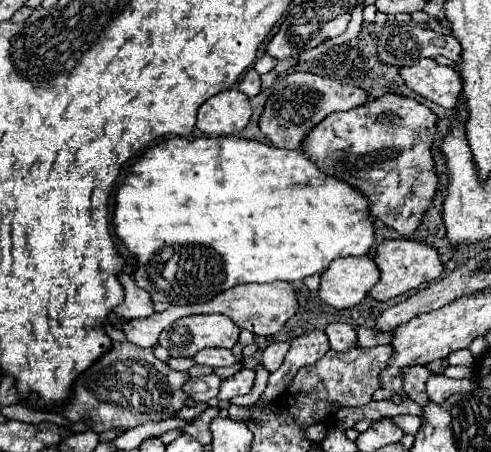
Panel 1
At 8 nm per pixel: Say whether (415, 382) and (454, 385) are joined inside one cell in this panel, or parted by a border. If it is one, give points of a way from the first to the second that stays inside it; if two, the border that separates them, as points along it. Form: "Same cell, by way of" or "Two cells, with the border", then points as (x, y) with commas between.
Two cells, with the border (430, 402), (428, 393), (426, 392), (426, 380), (430, 377), (431, 373)

